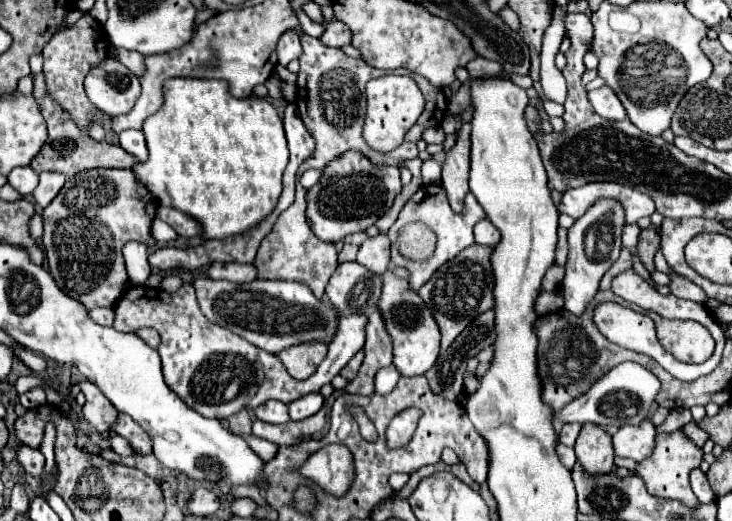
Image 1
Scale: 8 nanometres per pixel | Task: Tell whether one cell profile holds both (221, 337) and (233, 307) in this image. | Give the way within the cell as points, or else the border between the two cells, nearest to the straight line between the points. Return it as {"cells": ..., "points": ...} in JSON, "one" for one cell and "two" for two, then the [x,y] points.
{"cells":"two","points":[[196,295],[202,314],[210,322],[228,328],[234,334],[238,334],[238,336],[245,338],[254,346],[259,346],[260,348]]}

